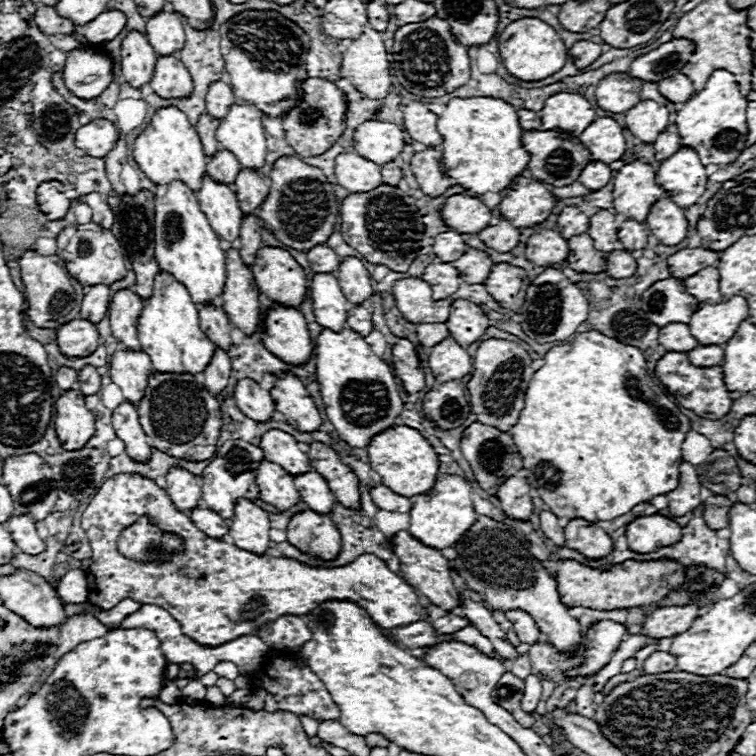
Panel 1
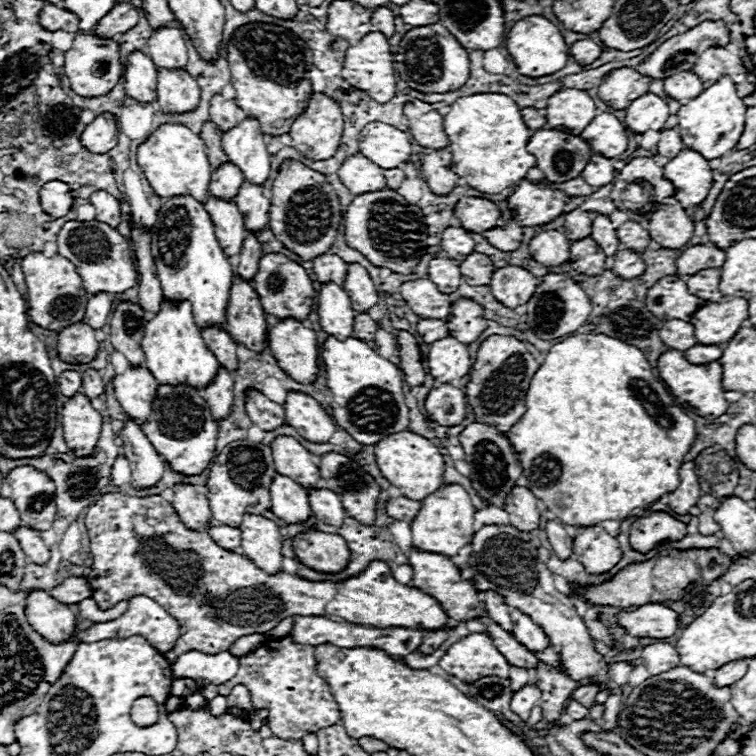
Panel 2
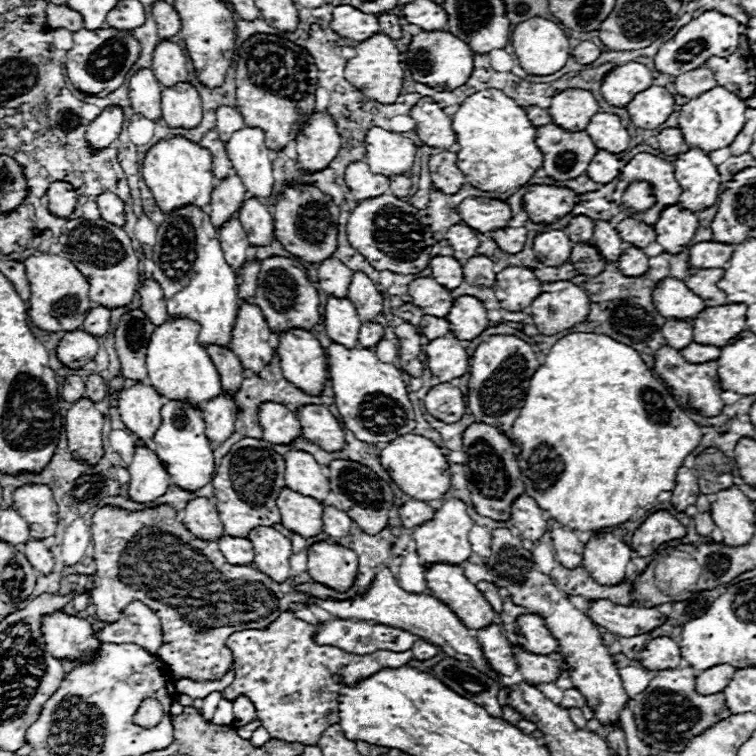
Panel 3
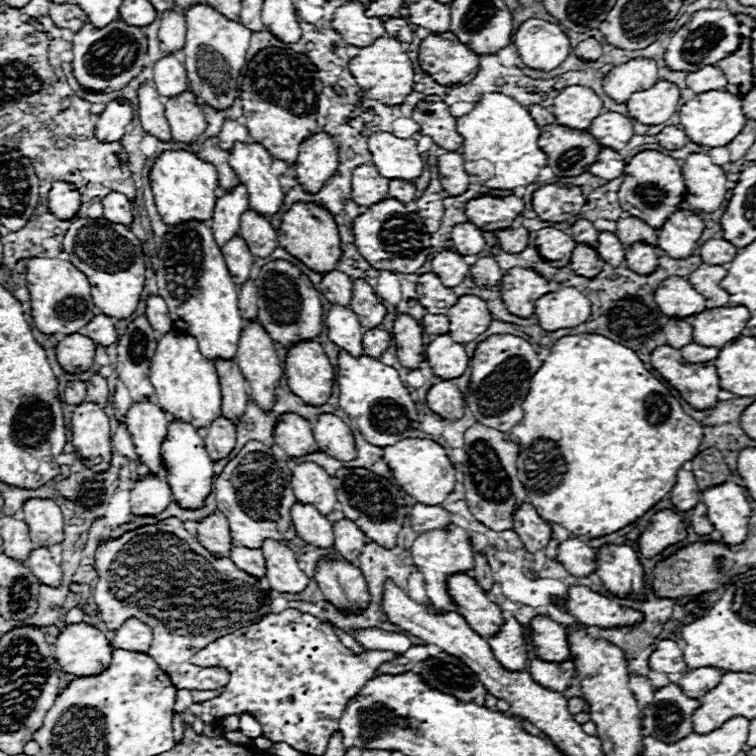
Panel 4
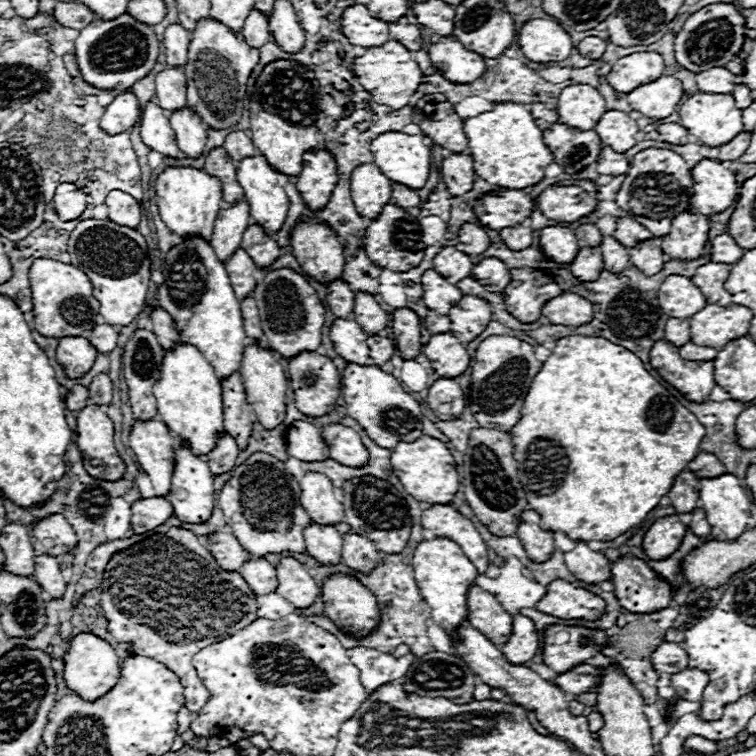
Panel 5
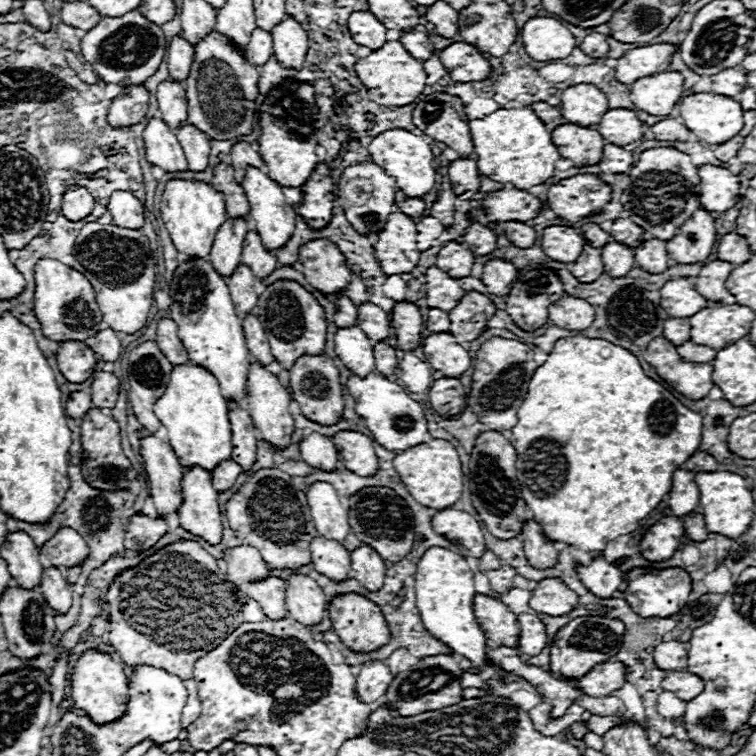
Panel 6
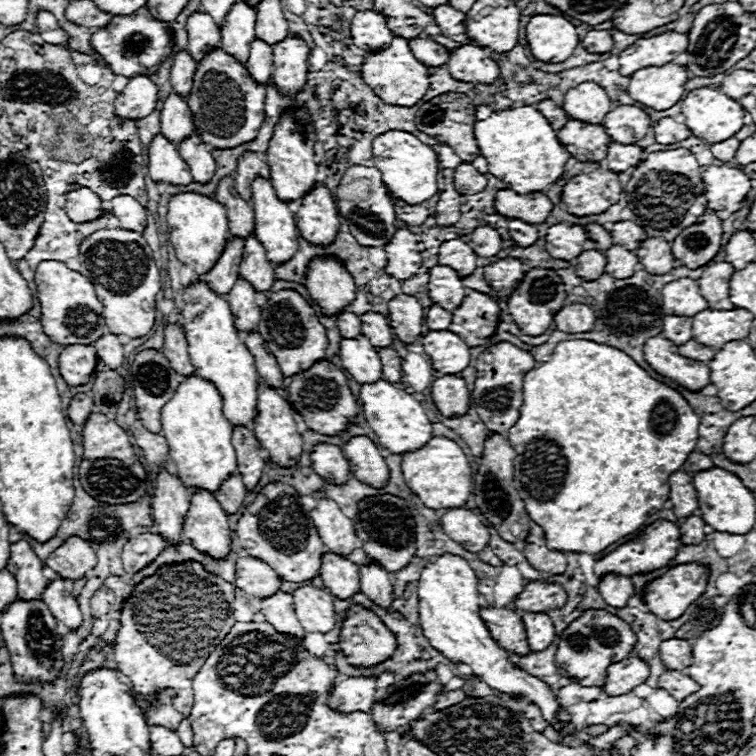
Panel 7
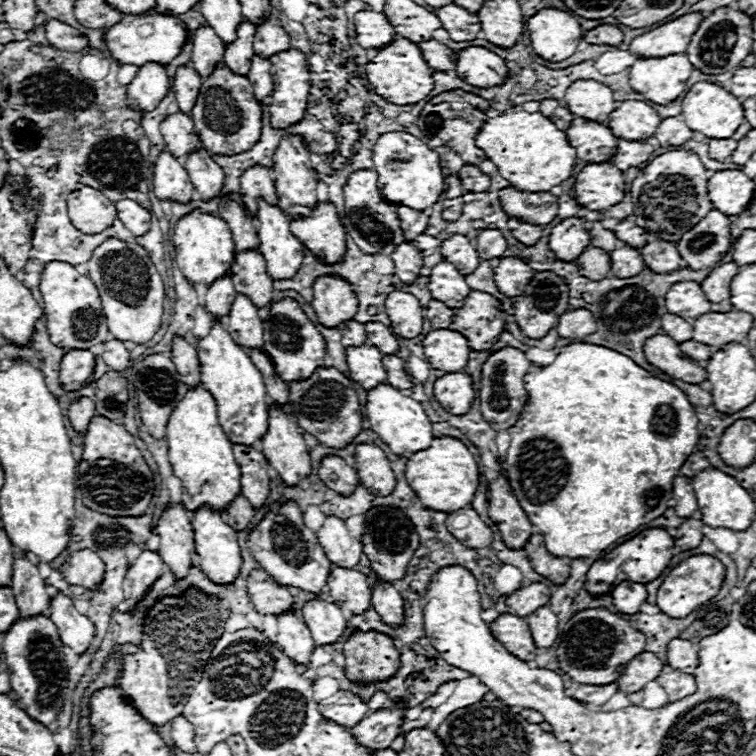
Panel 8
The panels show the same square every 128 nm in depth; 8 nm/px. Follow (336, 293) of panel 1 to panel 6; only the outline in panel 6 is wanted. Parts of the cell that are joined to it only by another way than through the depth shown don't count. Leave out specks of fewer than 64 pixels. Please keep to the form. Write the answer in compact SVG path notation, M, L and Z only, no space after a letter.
M358 326L338 328L334 342L336 342L338 358L352 374L366 378L370 372L376 370L376 360L372 350L374 346Z

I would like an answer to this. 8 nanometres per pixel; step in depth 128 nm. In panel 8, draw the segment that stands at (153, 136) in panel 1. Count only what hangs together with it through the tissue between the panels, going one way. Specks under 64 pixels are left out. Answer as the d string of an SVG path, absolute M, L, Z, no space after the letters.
M194 210L178 220L174 226L174 248L176 248L176 262L188 284L206 284L210 286L216 282L216 278L222 278L222 274L228 274L232 268L232 260L236 256L232 234L228 230L228 224L212 214L204 214L200 210Z

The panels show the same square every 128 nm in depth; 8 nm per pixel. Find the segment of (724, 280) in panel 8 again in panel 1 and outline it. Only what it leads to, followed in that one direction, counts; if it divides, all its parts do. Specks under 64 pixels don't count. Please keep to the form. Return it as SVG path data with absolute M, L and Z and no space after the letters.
M714 266L702 268L700 272L686 278L684 282L688 286L688 294L692 294L702 304L718 304L724 300L720 294L720 288L718 288L718 282L720 282L718 268L714 268Z

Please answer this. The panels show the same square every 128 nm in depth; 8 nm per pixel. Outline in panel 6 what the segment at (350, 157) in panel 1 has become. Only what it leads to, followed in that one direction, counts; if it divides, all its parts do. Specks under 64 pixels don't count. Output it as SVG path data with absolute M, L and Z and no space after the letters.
M374 162L348 166L336 184L336 196L338 196L340 206L344 206L348 222L352 222L354 230L364 236L368 236L370 232L380 232L386 226L388 214L396 210L394 206L396 190L398 190L396 180L392 176L386 176L384 170Z

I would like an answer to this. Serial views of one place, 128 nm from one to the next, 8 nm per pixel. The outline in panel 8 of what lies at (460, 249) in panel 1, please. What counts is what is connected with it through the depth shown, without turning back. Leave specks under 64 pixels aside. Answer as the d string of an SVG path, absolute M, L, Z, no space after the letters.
M482 230L476 236L476 250L482 260L502 258L508 248L508 242L500 230Z

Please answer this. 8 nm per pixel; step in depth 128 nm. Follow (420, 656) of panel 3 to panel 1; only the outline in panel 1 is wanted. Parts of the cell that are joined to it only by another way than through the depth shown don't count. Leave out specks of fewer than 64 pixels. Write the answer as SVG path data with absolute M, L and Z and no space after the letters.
M448 612L446 616L434 620L432 626L436 626L436 632L438 634L454 634L454 632L462 630L464 626L468 626L468 620L466 618L460 618L460 616L454 616L452 612Z

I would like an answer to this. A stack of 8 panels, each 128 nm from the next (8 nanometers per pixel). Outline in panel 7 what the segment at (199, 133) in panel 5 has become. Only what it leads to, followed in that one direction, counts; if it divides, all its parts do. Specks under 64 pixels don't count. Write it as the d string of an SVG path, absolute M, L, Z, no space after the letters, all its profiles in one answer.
M192 134L190 138L186 138L180 146L180 156L184 158L184 162L188 162L188 168L192 170L192 178L194 182L210 182L214 172L216 172L216 162L210 154L210 146L202 142L202 138L198 134Z

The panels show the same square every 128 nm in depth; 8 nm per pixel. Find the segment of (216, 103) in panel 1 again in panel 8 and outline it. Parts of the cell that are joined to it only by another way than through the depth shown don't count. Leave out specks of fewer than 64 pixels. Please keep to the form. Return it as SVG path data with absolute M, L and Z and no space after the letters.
M264 166L248 168L240 178L240 198L244 208L252 216L256 216L260 198L272 202L272 206L278 206L278 194L276 194L274 180L270 178L270 170Z

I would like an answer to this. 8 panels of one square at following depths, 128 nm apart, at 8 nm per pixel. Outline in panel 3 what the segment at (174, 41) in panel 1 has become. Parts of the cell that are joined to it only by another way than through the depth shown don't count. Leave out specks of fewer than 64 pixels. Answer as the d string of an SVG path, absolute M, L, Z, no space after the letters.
M162 40L154 50L152 72L162 86L176 86L176 82L188 80L188 58L186 52L170 40Z

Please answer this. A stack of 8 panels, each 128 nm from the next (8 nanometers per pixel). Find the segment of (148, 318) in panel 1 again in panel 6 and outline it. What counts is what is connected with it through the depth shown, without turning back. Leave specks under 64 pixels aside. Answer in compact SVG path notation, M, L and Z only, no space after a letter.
M174 366L170 384L160 402L156 402L154 414L160 418L162 426L168 428L170 446L186 470L190 470L192 466L200 466L208 472L214 472L214 468L222 460L232 458L232 430L228 422L228 404L220 392L216 378L202 366Z

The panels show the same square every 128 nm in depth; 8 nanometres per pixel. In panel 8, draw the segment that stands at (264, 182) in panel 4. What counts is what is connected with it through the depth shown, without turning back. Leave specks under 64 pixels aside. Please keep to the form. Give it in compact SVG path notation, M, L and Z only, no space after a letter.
M260 200L258 206L258 238L260 254L264 254L268 276L274 280L292 278L304 258L304 244L290 234L290 216L280 208Z

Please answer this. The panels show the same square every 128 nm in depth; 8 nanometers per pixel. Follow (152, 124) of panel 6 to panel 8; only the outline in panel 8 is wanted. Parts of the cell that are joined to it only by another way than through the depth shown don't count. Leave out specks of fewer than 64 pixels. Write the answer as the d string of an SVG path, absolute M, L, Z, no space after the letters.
M162 152L154 164L154 194L160 200L182 204L196 198L196 190L186 170L170 152Z

